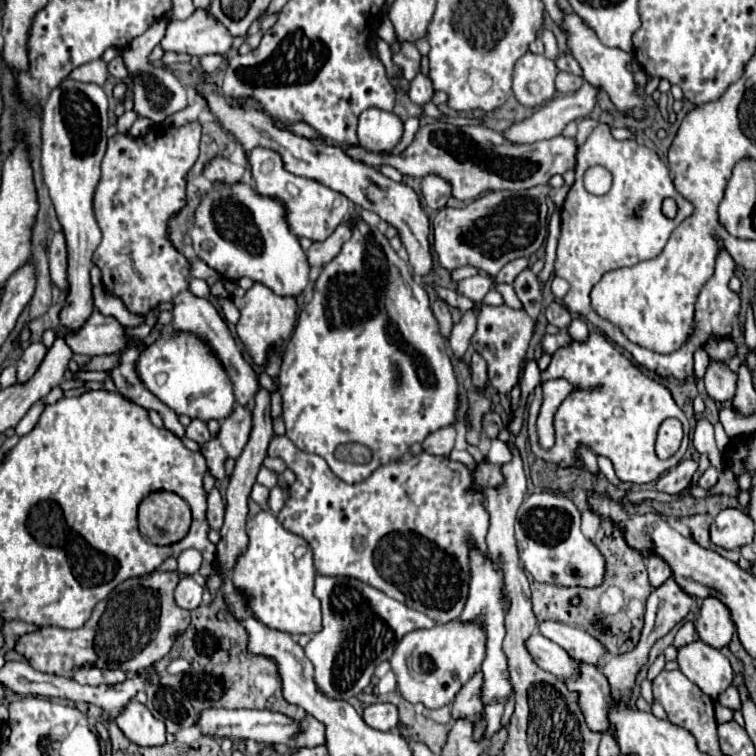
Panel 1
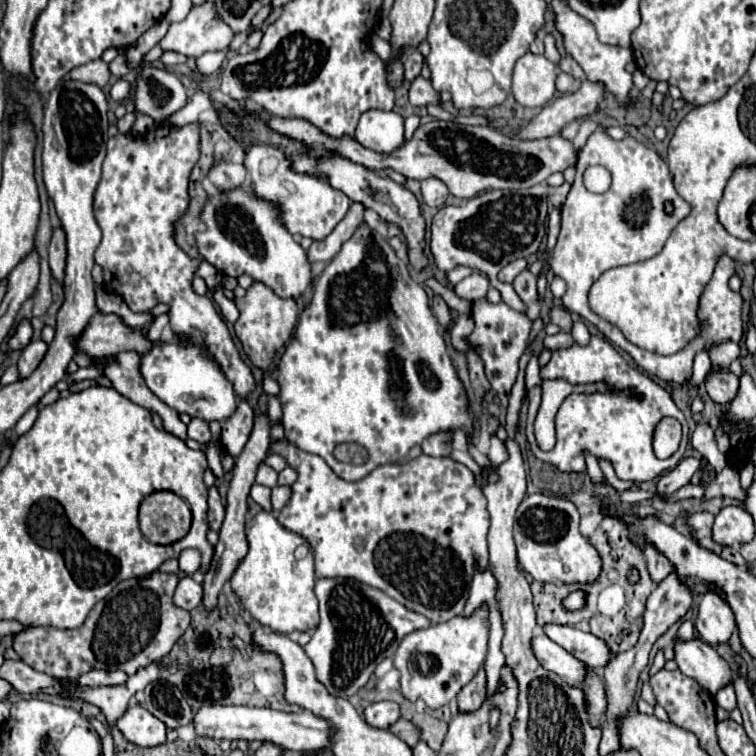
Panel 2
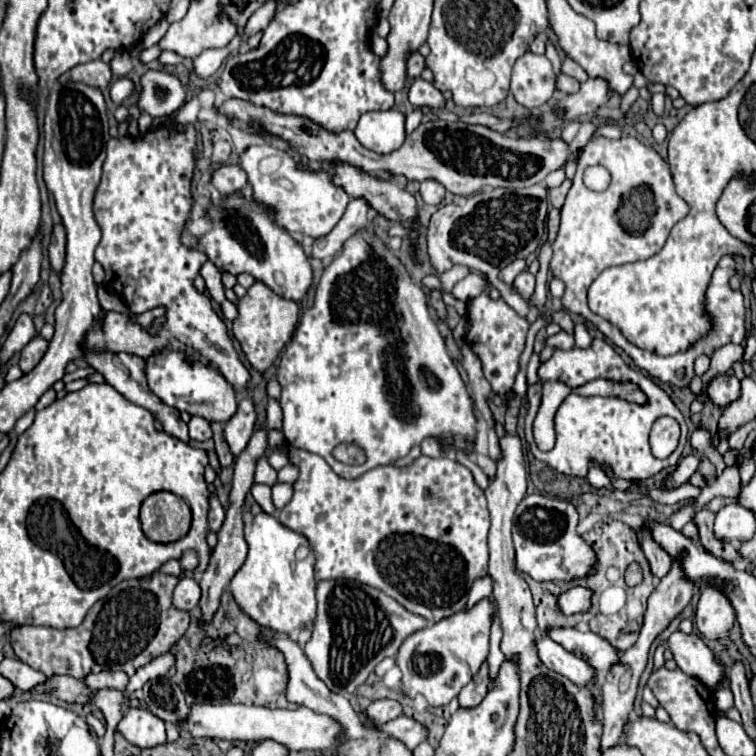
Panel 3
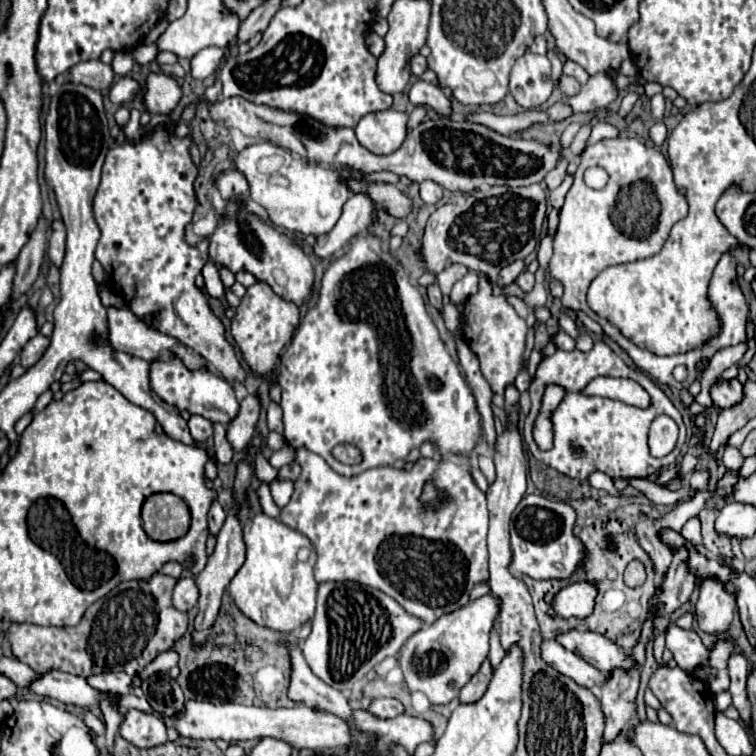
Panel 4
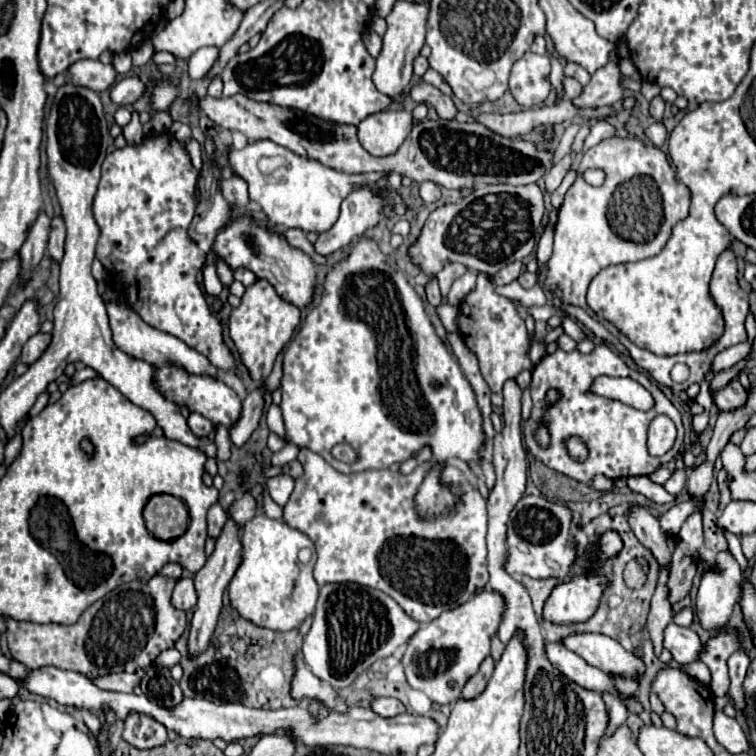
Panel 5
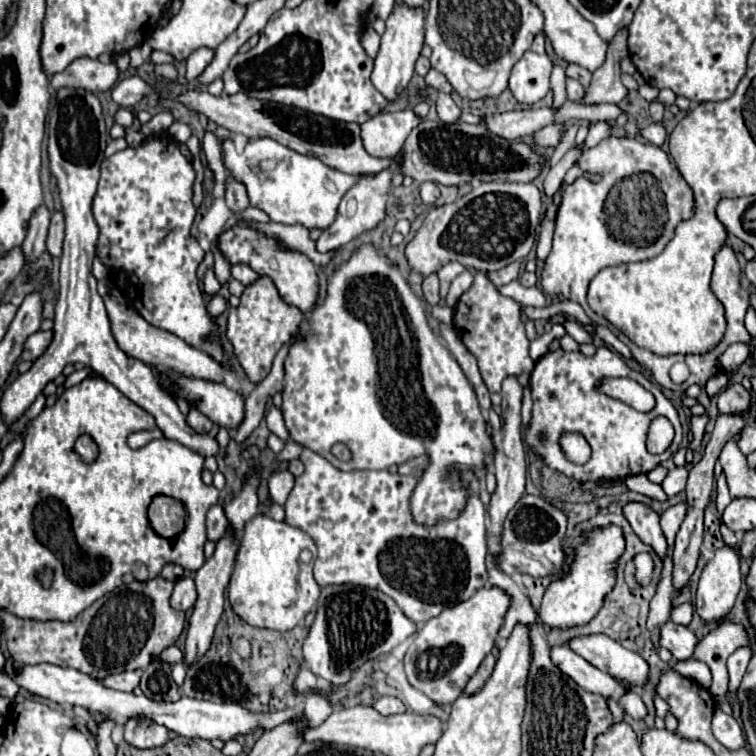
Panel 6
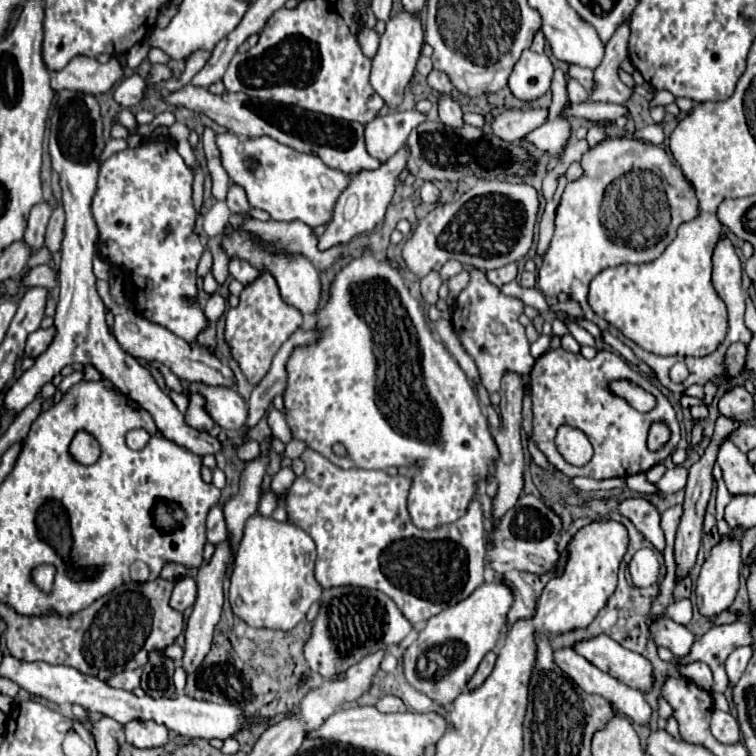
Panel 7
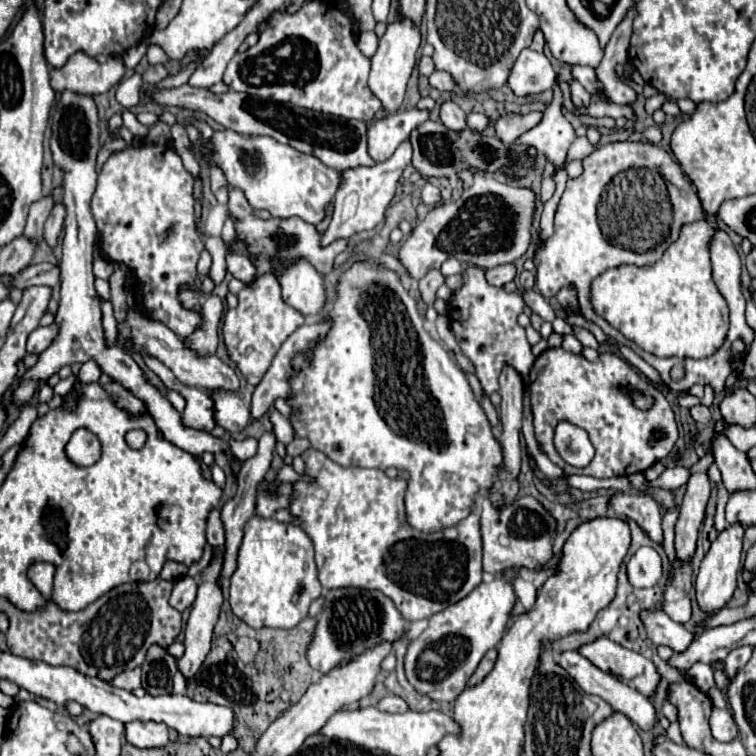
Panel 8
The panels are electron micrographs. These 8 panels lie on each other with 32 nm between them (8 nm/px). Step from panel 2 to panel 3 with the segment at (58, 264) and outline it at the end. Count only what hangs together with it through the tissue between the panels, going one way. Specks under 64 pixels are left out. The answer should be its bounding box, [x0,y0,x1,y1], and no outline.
[48,224,66,276]

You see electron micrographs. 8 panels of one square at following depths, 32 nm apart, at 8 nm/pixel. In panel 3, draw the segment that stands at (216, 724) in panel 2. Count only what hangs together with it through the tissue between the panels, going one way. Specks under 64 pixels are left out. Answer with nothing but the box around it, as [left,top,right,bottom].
[184,704,342,750]

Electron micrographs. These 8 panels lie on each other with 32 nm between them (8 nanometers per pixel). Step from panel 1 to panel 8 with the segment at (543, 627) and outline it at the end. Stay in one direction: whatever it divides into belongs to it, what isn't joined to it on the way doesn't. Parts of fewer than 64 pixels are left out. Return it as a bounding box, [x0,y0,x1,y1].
[578,636,660,696]

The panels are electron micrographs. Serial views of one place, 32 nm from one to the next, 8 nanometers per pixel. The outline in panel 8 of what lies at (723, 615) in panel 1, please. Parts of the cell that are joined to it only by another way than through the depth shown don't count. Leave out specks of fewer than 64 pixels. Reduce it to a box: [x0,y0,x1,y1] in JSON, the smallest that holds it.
[696,524,744,616]

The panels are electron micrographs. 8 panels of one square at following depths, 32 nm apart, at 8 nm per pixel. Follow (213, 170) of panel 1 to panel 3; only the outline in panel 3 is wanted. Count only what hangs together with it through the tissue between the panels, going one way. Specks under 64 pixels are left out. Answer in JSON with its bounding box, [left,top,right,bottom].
[210,164,246,196]

